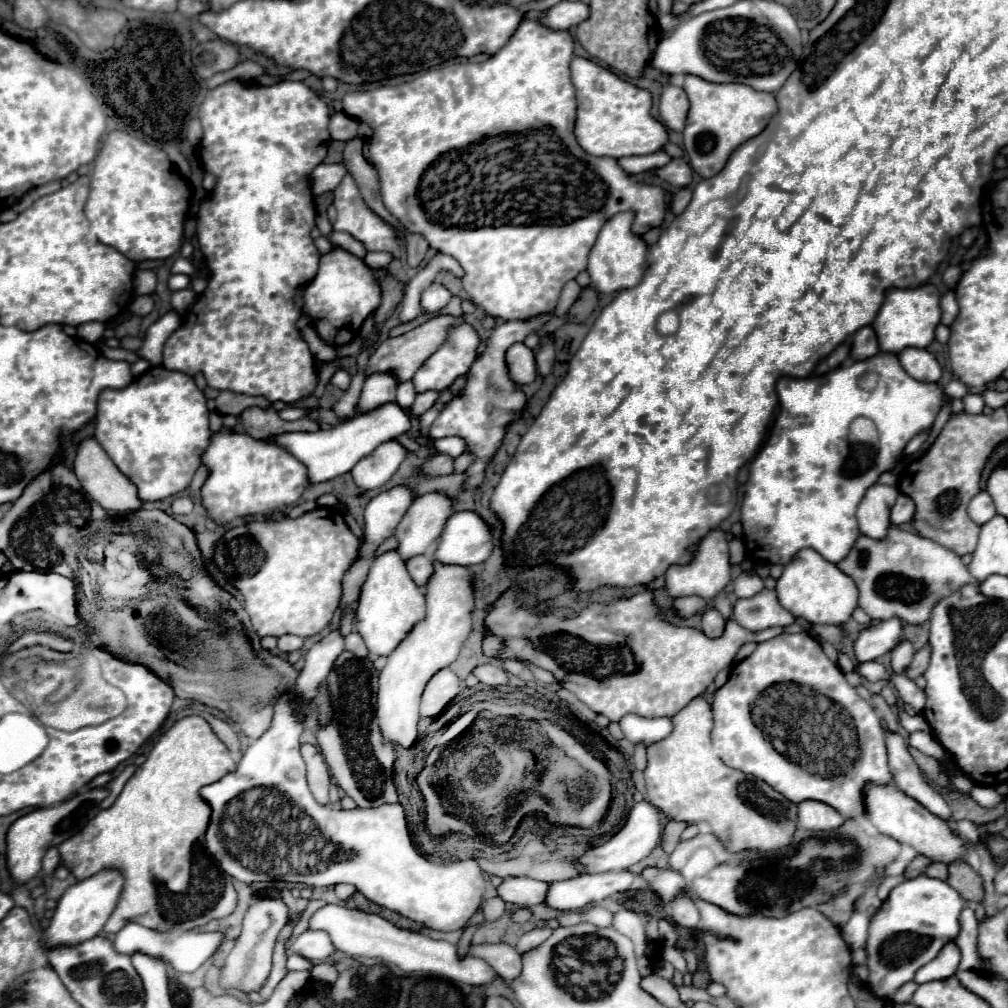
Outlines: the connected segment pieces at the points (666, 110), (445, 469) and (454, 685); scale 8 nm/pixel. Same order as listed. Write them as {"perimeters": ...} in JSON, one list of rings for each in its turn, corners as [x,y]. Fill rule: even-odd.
{"perimeters":[[[[668,83],[660,97],[660,117],[670,131],[682,131],[688,115],[688,95],[678,85]]],[[[432,453],[426,463],[422,465],[422,473],[426,477],[436,477],[436,475],[450,475],[452,473],[452,463],[454,459],[440,455],[440,453]]],[[[448,667],[444,671],[438,671],[424,689],[420,717],[438,717],[460,691],[462,691],[460,679]]]]}

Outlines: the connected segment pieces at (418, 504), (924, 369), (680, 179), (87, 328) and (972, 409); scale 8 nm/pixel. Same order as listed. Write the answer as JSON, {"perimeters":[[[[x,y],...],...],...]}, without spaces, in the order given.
{"perimeters":[[[[428,493],[416,499],[396,527],[398,555],[408,561],[414,555],[430,553],[440,537],[446,519],[452,515],[452,503],[440,493]]],[[[908,347],[898,355],[902,367],[906,373],[910,373],[916,381],[924,381],[924,383],[936,383],[942,377],[942,367],[936,361],[936,357],[932,353],[928,353],[926,349],[916,349],[916,347]]],[[[672,159],[666,167],[658,169],[658,177],[674,187],[686,187],[692,181],[692,169],[684,159]]],[[[84,323],[78,327],[78,337],[88,343],[96,343],[102,337],[104,329],[106,329],[104,323]]],[[[966,395],[962,401],[964,401],[964,411],[968,411],[970,415],[978,415],[984,409],[982,395]]]]}

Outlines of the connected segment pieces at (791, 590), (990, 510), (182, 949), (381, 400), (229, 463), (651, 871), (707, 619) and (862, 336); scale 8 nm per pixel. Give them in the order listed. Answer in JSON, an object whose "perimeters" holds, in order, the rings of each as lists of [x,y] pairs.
{"perimeters":[[[[814,549],[800,551],[798,557],[784,567],[784,573],[776,583],[776,595],[780,605],[794,617],[802,617],[808,623],[818,625],[842,625],[858,605],[856,583],[834,563],[824,561]]],[[[980,491],[968,503],[968,515],[976,525],[984,525],[988,519],[992,519],[996,515],[996,507],[992,503],[992,497],[986,491]]],[[[128,923],[122,931],[116,933],[114,947],[122,955],[134,955],[134,953],[144,953],[148,957],[168,961],[178,973],[192,973],[196,971],[202,963],[206,963],[214,951],[224,943],[224,933],[220,931],[184,931],[184,933],[160,933],[152,931],[148,927],[142,927],[138,923]]],[[[374,373],[366,377],[364,389],[358,401],[360,413],[374,411],[376,407],[382,407],[384,403],[392,403],[396,399],[396,387],[398,381],[390,373]]],[[[218,431],[212,435],[210,445],[202,455],[202,463],[210,469],[210,475],[202,485],[202,503],[212,511],[212,517],[218,523],[246,515],[284,511],[284,507],[296,503],[308,487],[306,467],[292,459],[288,451],[274,443],[232,431]]],[[[646,867],[640,877],[648,883],[648,887],[662,899],[662,903],[670,903],[678,893],[688,891],[684,877],[678,871],[662,869],[662,867]]],[[[708,609],[704,615],[702,615],[702,633],[710,639],[716,639],[724,633],[724,627],[726,627],[726,619],[716,611],[716,609]]],[[[862,327],[860,331],[856,331],[852,335],[850,341],[850,359],[852,361],[860,361],[860,359],[870,359],[872,355],[876,355],[878,343],[876,343],[876,335],[872,331],[872,327]]]]}

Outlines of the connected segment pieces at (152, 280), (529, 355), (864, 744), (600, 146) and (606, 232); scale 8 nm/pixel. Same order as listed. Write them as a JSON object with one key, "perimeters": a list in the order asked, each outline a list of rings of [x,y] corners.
{"perimeters":[[[[138,271],[134,275],[134,293],[136,295],[150,295],[156,289],[156,275],[152,271]]],[[[514,343],[508,353],[506,353],[506,361],[508,361],[508,369],[510,369],[510,377],[524,385],[524,383],[532,383],[536,379],[536,359],[534,359],[534,351],[528,349],[524,343]]],[[[784,633],[760,643],[750,657],[734,665],[726,685],[714,693],[712,713],[712,743],[718,757],[728,767],[754,775],[776,787],[776,791],[792,803],[802,803],[806,799],[822,801],[840,811],[846,819],[854,819],[866,813],[864,791],[868,785],[892,783],[880,717],[808,633]]],[[[574,57],[570,63],[572,83],[576,87],[578,117],[576,117],[576,139],[578,145],[596,157],[626,157],[626,155],[650,155],[660,151],[668,143],[666,127],[652,117],[652,93],[640,89],[598,63]]],[[[618,213],[612,219],[608,219],[598,235],[596,245],[590,251],[586,271],[598,293],[616,293],[616,291],[622,291],[628,287],[636,287],[636,283],[640,283],[640,279],[644,275],[648,247],[642,241],[642,237],[632,235],[632,231],[630,231],[632,219],[634,219],[632,213]]]]}

